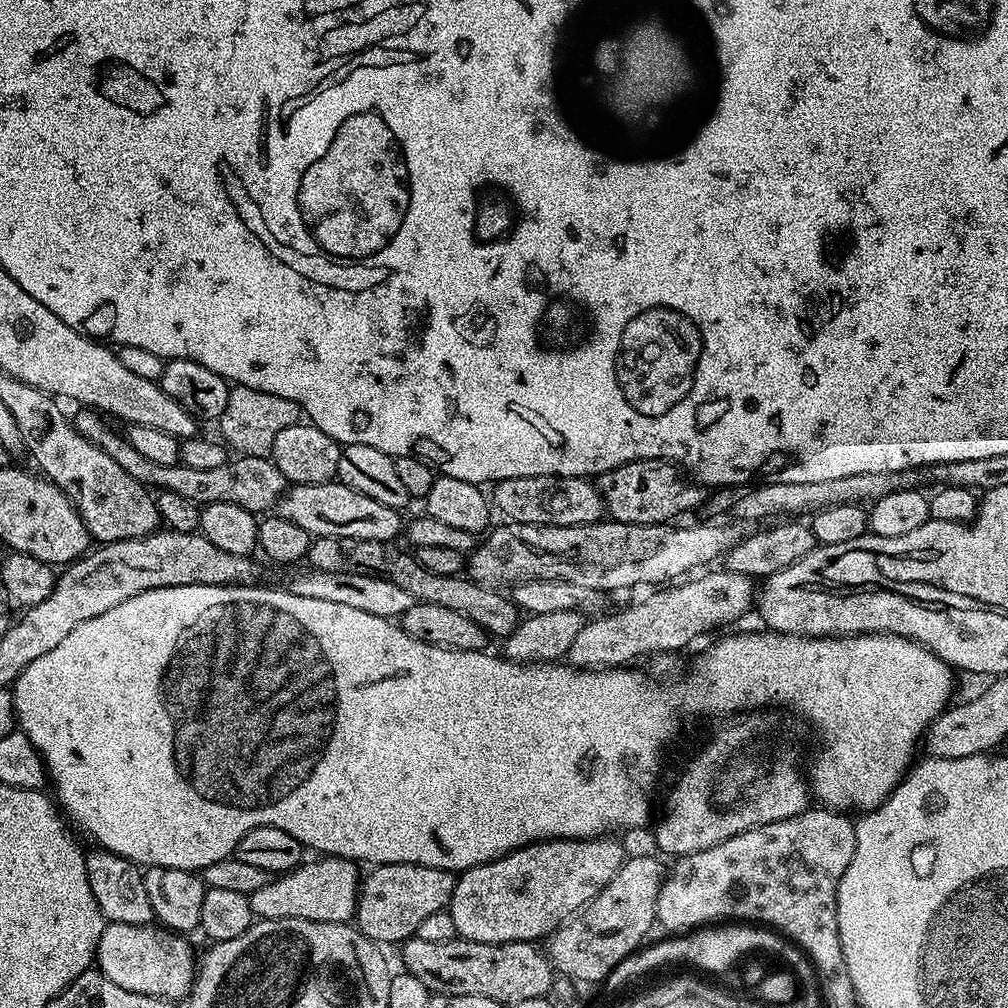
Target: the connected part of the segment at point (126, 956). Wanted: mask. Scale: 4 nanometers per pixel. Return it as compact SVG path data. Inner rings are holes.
M111 922L105 923L102 930L102 938L98 942L98 950L96 951L96 959L94 961L95 967L103 976L110 978L110 982L115 982L117 986L122 986L122 990L130 990L134 994L146 994L147 996L159 996L162 1000L170 1000L173 1002L183 1001L188 993L192 991L192 985L196 979L198 971L198 956L192 953L192 948L187 944L183 935L177 934L171 930L159 930L155 932L155 927L147 924L113 924Z

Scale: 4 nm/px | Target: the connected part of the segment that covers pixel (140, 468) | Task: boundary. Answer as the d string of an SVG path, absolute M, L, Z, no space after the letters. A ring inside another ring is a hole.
M80 410L76 420L74 416L77 434L94 442L94 446L106 450L106 454L110 454L110 458L114 458L114 462L118 462L118 466L122 466L122 470L130 474L130 478L140 481L152 490L182 494L182 498L190 498L190 502L194 502L197 506L214 502L230 502L234 506L242 506L251 512L264 514L275 509L285 488L289 487L282 470L278 470L276 463L266 456L232 458L227 464L218 466L215 470L190 470L190 466L179 462L170 466L158 466L158 462L150 462L150 458L138 454L138 450L130 446L127 435L120 433L119 436L111 426L113 427L101 413L95 410Z

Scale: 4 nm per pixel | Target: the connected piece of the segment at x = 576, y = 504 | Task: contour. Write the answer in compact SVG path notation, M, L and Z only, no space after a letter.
M523 476L495 481L490 500L505 521L514 524L549 524L578 526L598 524L605 519L606 509L595 483L582 476Z

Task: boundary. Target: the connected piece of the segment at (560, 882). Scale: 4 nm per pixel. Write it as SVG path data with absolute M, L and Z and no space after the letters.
M593 838L591 840L539 840L537 844L527 844L518 850L514 850L509 856L503 856L497 860L486 862L482 866L474 866L456 876L456 885L452 895L450 911L454 918L457 937L474 942L486 942L487 944L505 944L506 942L518 942L526 940L529 942L540 942L552 935L562 924L567 924L581 908L591 902L605 886L618 874L620 867L624 865L626 851L616 838Z

